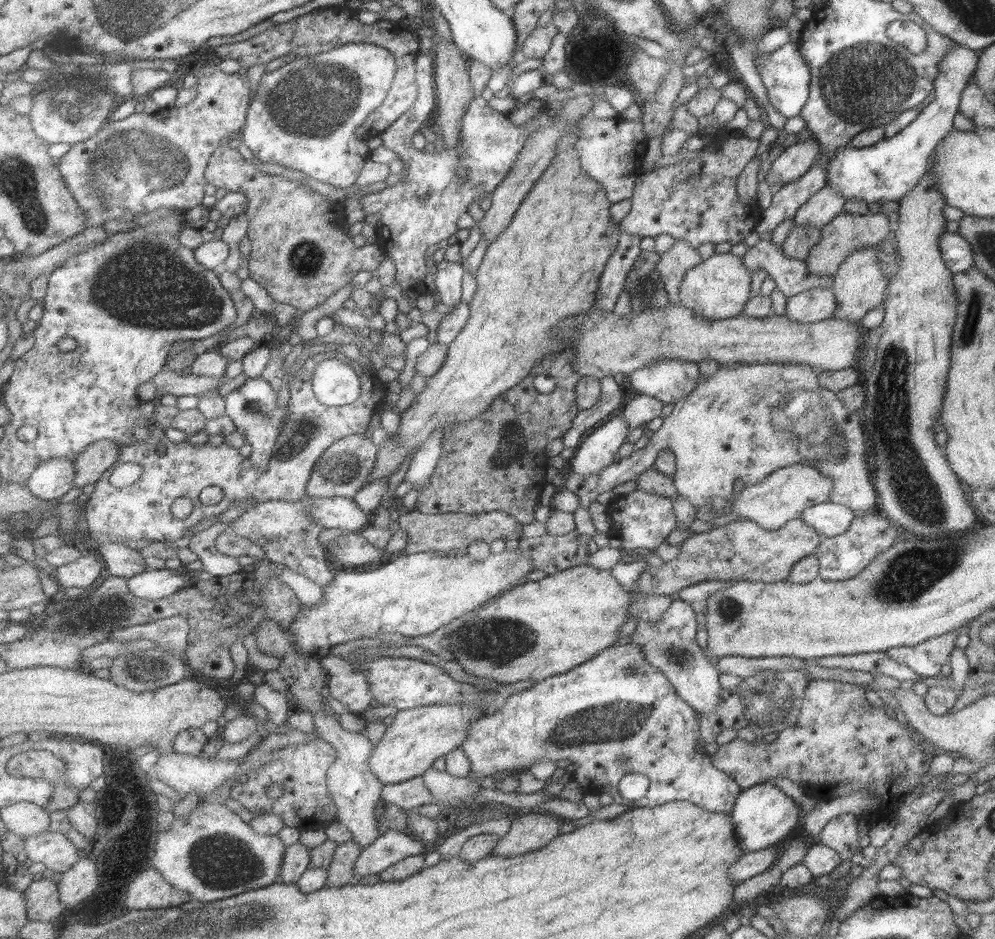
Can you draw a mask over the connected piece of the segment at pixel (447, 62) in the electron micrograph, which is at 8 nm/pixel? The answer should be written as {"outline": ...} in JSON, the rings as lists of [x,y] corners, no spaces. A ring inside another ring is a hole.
{"outline":[[[432,30],[430,31],[430,38],[434,42],[435,55],[435,76],[438,99],[438,115],[435,116],[434,128],[440,130],[444,140],[445,148],[456,148],[462,144],[462,122],[464,121],[465,113],[468,111],[468,106],[471,101],[477,98],[473,92],[473,84],[471,84],[470,76],[470,58],[457,47],[455,40],[452,37],[449,42],[442,41],[439,34]]]}

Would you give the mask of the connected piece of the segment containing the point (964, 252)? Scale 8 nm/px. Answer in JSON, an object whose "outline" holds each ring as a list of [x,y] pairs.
{"outline":[[[942,232],[937,239],[938,251],[945,266],[953,273],[974,266],[970,246],[956,232]]]}

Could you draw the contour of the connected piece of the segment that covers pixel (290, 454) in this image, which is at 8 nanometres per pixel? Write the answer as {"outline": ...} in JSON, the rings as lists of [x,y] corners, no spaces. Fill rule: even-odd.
{"outline":[[[328,350],[308,357],[302,364],[302,367],[297,371],[297,374],[289,385],[289,390],[285,394],[290,415],[284,424],[284,431],[281,433],[280,439],[276,442],[276,446],[272,450],[272,459],[268,466],[268,471],[261,472],[255,468],[252,460],[245,456],[241,456],[238,448],[223,442],[218,446],[210,446],[208,444],[191,444],[185,442],[173,442],[168,436],[163,435],[153,437],[149,434],[145,443],[135,441],[131,446],[125,448],[119,455],[116,465],[125,464],[125,462],[138,462],[144,465],[143,476],[131,486],[127,488],[117,488],[110,481],[111,470],[105,471],[105,474],[89,489],[89,500],[87,503],[86,520],[89,532],[92,539],[99,540],[103,546],[106,544],[123,544],[118,543],[116,539],[122,540],[147,540],[147,541],[165,541],[173,542],[187,535],[188,530],[199,524],[200,522],[214,521],[216,518],[225,513],[233,505],[259,505],[271,500],[284,501],[287,503],[295,503],[303,500],[307,493],[308,482],[310,481],[315,463],[320,459],[320,456],[330,447],[333,446],[339,439],[345,437],[371,432],[371,426],[374,415],[377,413],[377,408],[384,402],[389,384],[380,379],[373,371],[367,371],[362,367],[359,360],[345,359],[354,369],[360,374],[362,380],[361,396],[353,403],[341,407],[323,405],[317,398],[313,386],[313,375],[321,362],[325,359],[332,358],[334,353]],[[164,444],[166,451],[162,456],[157,452],[157,446]],[[203,488],[220,488],[224,491],[223,498],[214,502],[210,506],[201,504],[199,494]],[[187,497],[192,499],[194,509],[191,515],[184,520],[178,520],[171,512],[171,506],[177,498]]]}

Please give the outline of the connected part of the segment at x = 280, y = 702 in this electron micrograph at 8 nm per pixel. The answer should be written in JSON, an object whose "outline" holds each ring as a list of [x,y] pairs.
{"outline":[[[265,682],[255,686],[255,701],[264,706],[269,713],[270,720],[263,724],[261,735],[270,734],[281,724],[287,724],[286,720],[289,712],[294,709],[287,693],[282,693],[274,689]]]}

